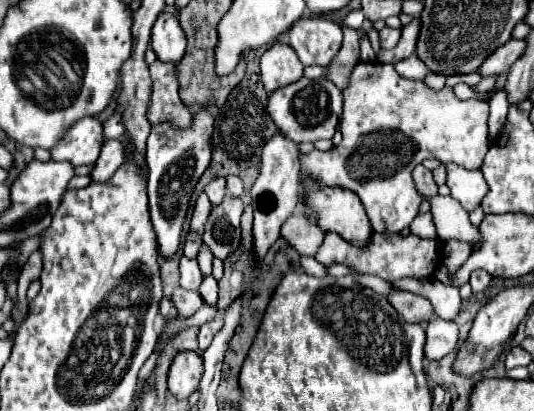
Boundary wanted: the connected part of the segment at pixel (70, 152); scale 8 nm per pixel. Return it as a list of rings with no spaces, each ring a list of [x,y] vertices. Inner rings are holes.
[[[80,118],[70,126],[66,136],[50,150],[52,160],[70,160],[74,166],[98,160],[104,142],[102,122],[98,118]]]

